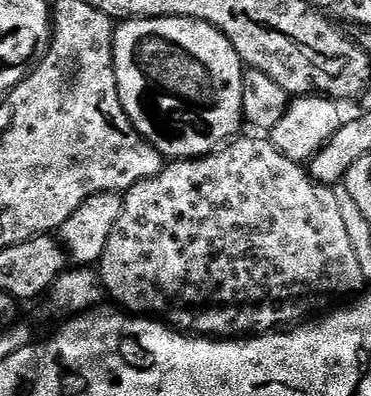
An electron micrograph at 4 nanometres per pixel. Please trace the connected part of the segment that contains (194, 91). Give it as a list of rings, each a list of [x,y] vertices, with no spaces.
[[[191,18],[122,20],[113,29],[113,65],[119,98],[133,129],[166,161],[206,156],[242,131],[243,65],[235,46],[215,26]]]

